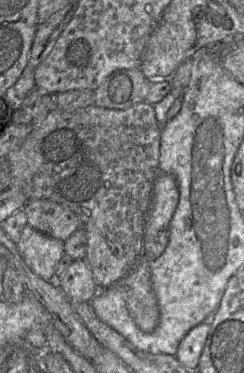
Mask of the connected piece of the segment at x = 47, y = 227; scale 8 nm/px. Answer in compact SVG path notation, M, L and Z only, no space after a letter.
M28 200L23 210L31 227L63 242L81 227L79 217L56 202Z

